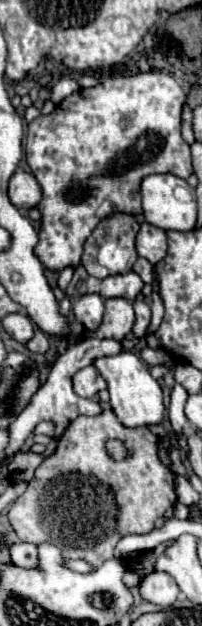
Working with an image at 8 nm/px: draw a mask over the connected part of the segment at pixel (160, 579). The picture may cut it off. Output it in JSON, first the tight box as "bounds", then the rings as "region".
{"bounds":[140,571,180,607],"region":[[[154,571],[154,573],[146,575],[146,577],[142,577],[140,595],[150,603],[170,607],[178,599],[180,589],[178,589],[176,581],[168,573]]]}

